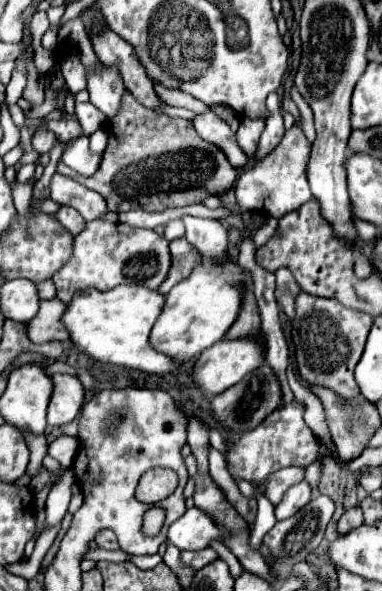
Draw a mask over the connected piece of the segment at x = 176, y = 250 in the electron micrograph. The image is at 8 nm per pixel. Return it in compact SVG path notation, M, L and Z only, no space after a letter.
M186 238L172 240L170 242L170 254L172 254L172 268L164 284L160 286L162 294L168 294L174 284L178 284L182 278L186 278L194 266L200 262L200 254L186 242Z

